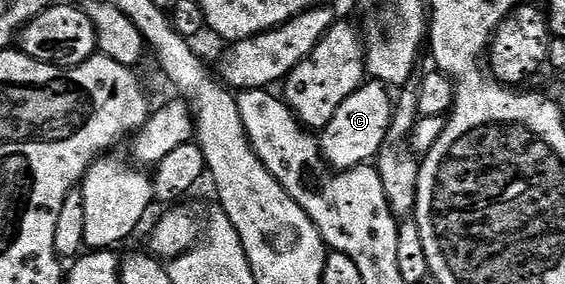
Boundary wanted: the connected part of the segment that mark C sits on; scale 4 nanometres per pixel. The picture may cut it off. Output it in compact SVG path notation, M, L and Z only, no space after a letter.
M377 79L363 82L363 85L353 92L336 109L332 119L321 132L319 145L322 156L327 164L335 170L354 169L358 165L371 162L376 156L391 126L391 115L394 111L394 99L391 90Z

